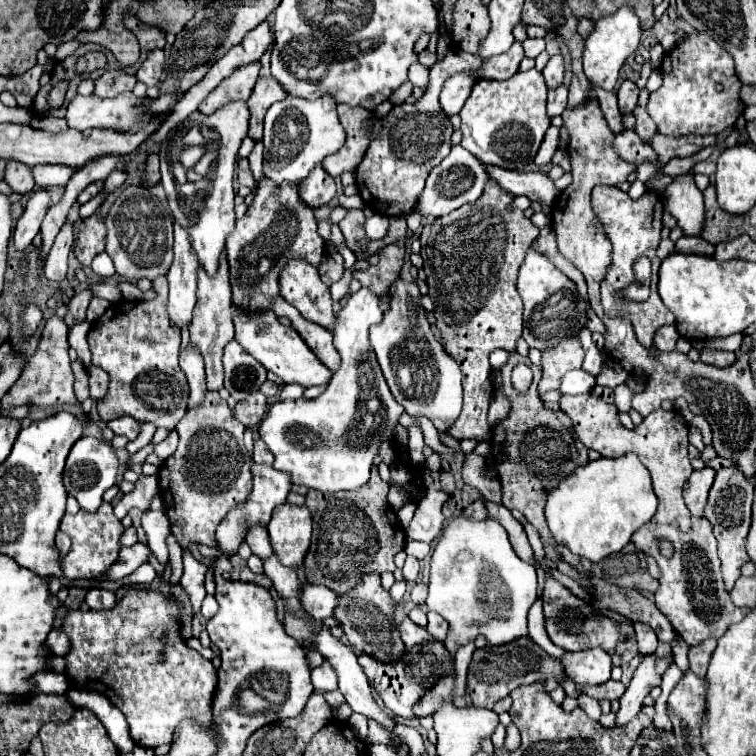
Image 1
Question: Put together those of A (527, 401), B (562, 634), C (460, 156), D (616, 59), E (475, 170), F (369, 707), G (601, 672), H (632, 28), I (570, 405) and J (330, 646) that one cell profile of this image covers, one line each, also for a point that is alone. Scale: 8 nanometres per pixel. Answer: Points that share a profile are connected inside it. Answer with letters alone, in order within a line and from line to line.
A
B
C E
D H
F J
G
I

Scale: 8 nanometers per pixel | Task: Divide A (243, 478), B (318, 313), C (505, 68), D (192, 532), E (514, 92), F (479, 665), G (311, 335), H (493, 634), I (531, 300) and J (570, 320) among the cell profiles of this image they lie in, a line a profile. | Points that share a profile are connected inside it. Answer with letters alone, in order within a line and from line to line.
A D
B
C
E
F
G
H
I J

